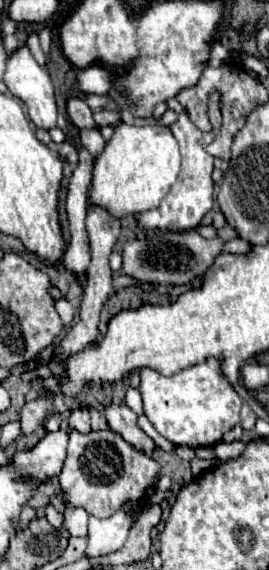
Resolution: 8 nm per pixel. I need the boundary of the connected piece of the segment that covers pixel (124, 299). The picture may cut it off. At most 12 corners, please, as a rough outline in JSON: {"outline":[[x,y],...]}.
{"outline":[[139,286],[123,288],[109,296],[101,312],[101,334],[121,310],[143,304],[167,304],[169,298],[145,292]]}

